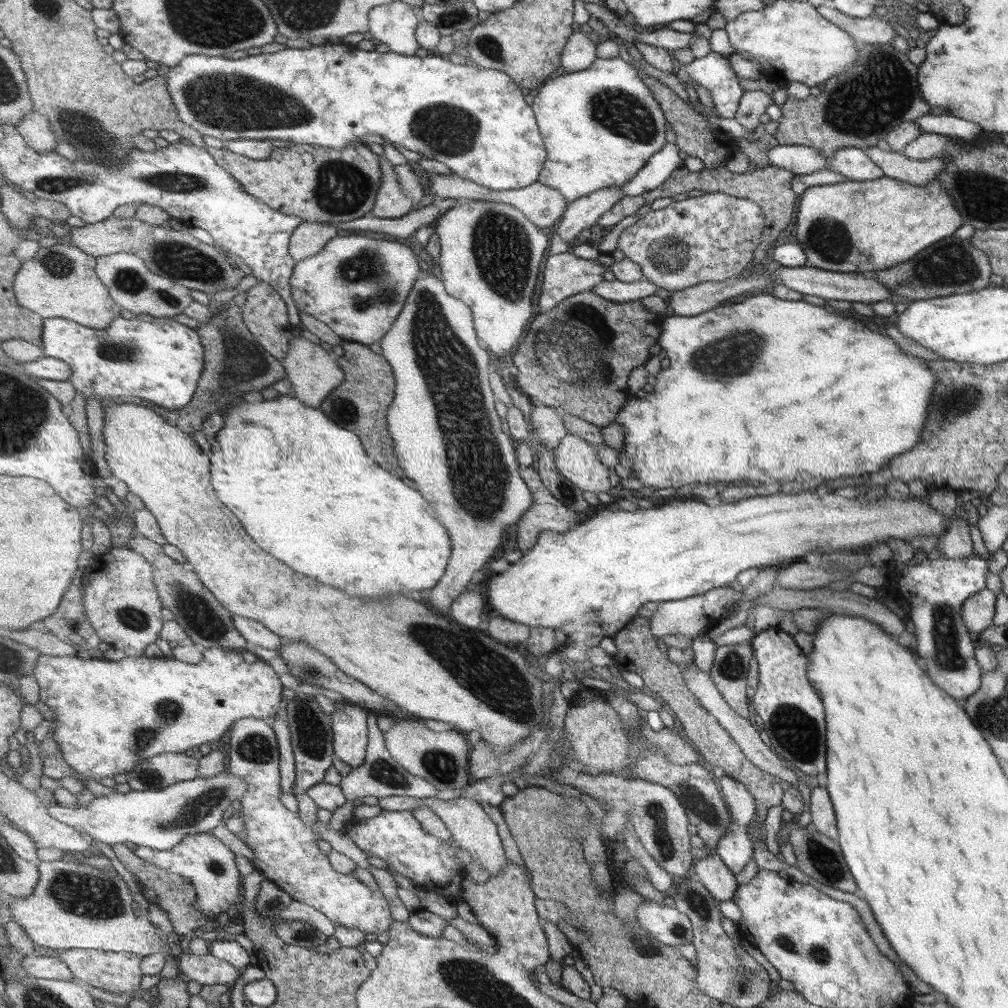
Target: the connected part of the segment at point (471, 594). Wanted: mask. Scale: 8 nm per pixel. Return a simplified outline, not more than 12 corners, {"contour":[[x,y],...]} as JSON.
{"contour":[[467,590],[452,604],[448,618],[482,628],[483,594]]}

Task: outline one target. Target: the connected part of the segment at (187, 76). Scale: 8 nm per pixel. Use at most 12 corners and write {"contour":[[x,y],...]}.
{"contour":[[343,42],[191,55],[166,87],[224,142],[364,136],[495,191],[539,180],[493,68]]}

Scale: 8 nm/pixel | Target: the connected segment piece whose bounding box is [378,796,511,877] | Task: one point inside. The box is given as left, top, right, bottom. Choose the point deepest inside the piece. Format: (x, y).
(477, 836)

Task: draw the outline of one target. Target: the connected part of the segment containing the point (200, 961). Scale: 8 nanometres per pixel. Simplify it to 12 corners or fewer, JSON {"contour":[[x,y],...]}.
{"contour":[[211,953],[180,955],[186,979],[233,985],[241,971]]}

